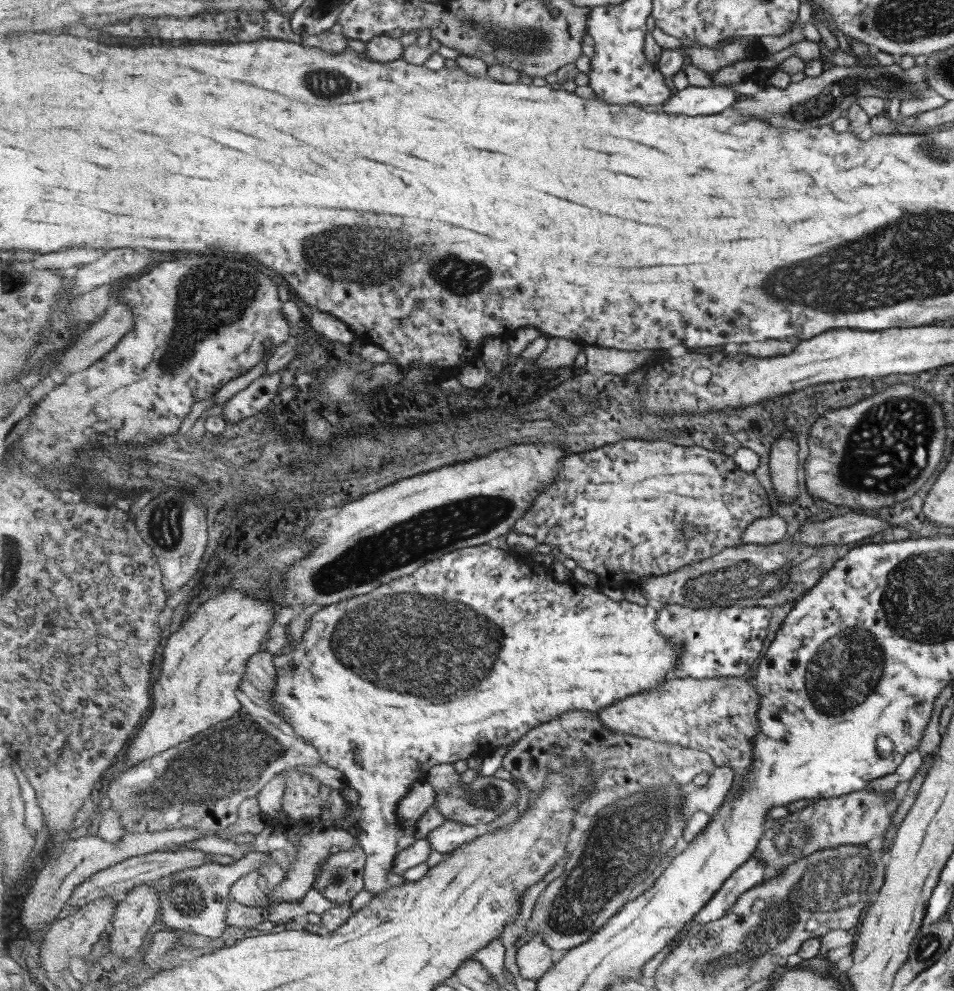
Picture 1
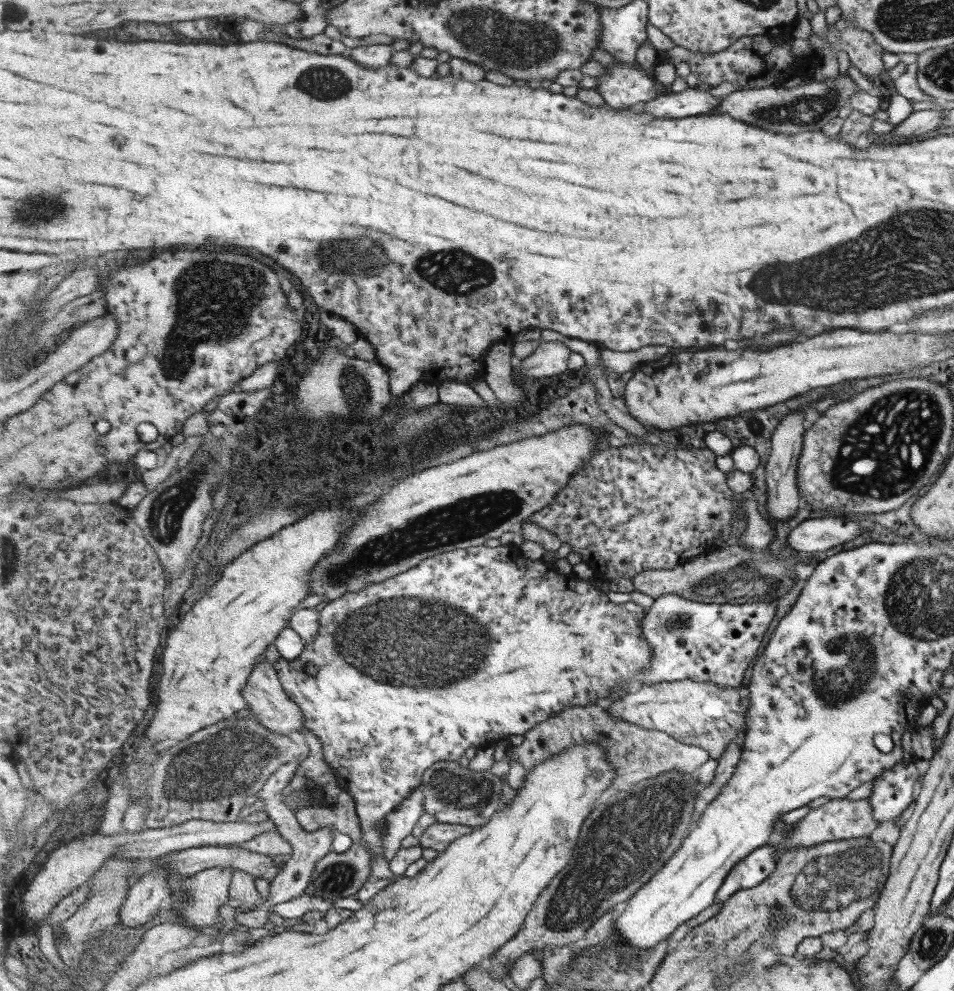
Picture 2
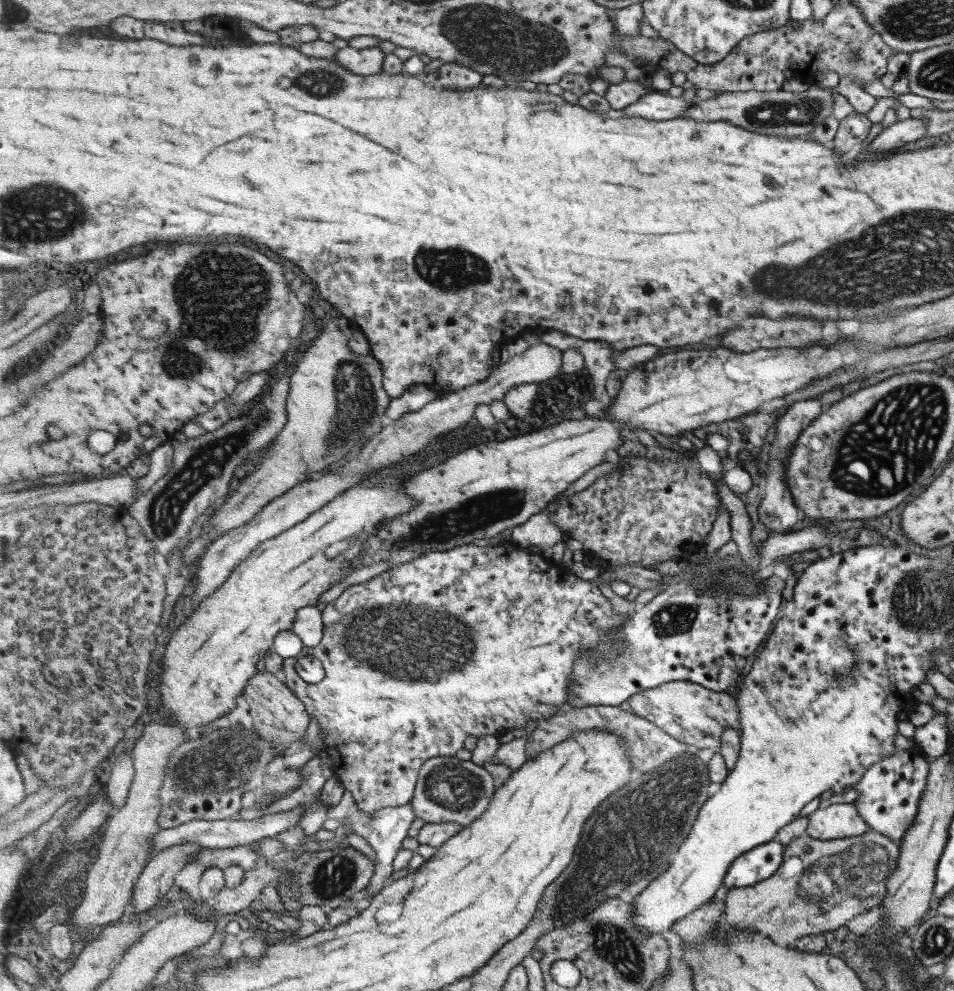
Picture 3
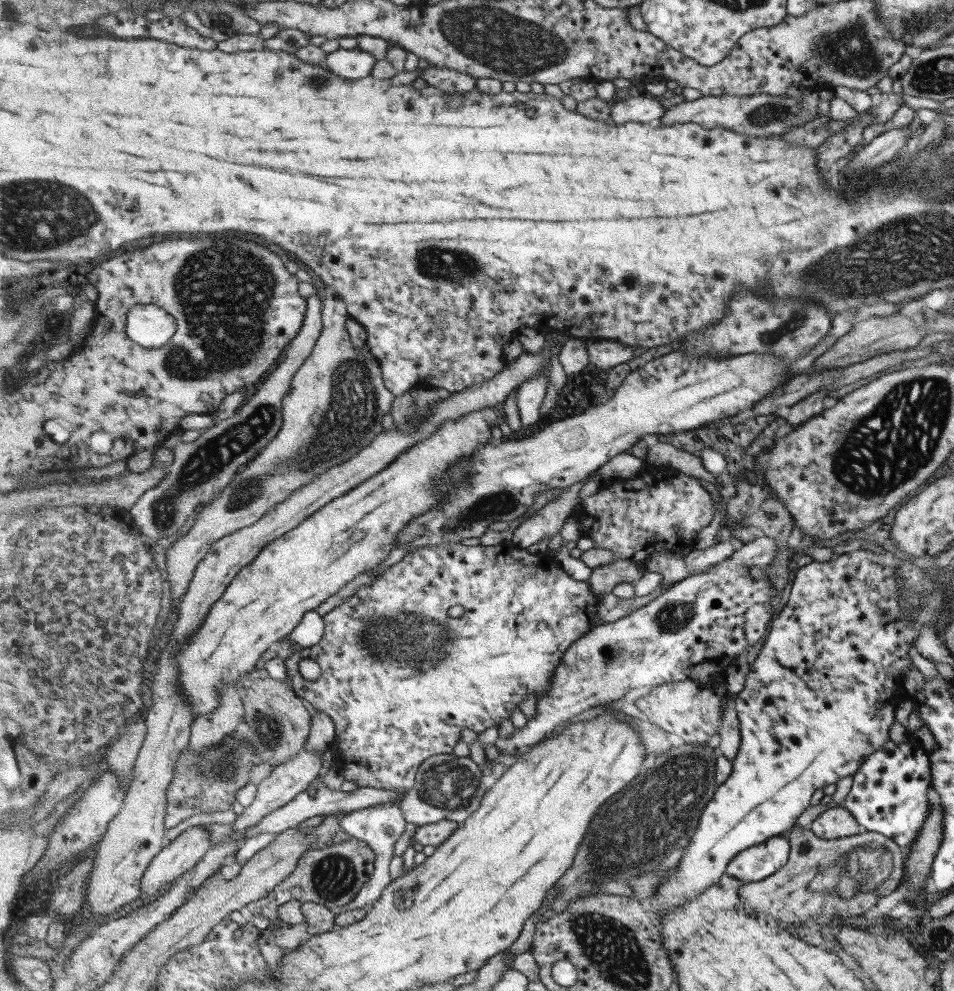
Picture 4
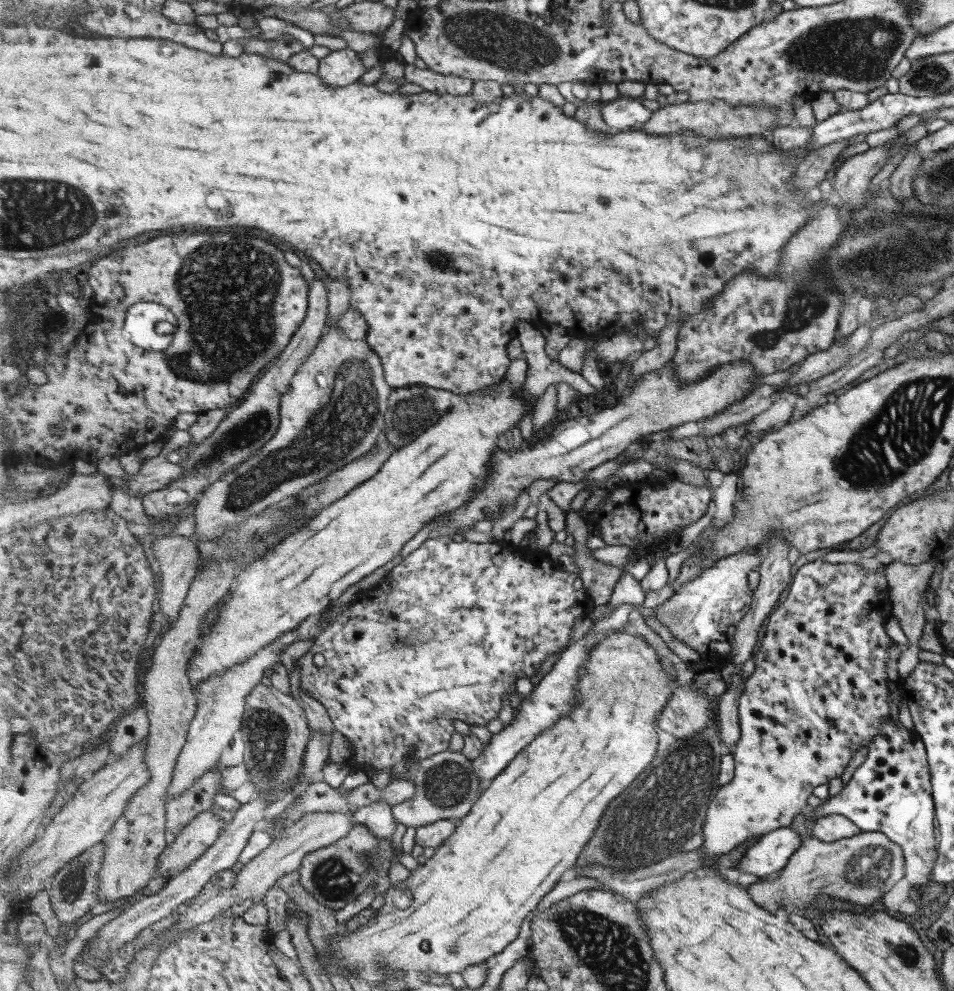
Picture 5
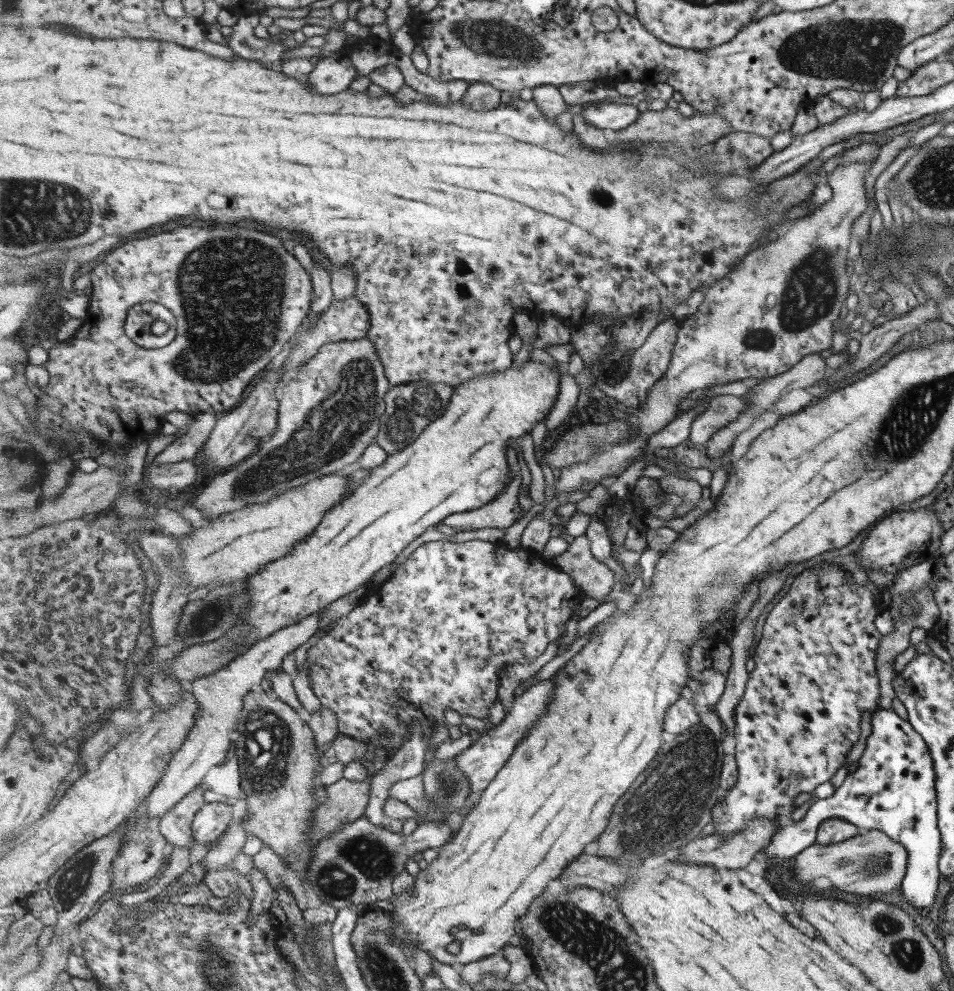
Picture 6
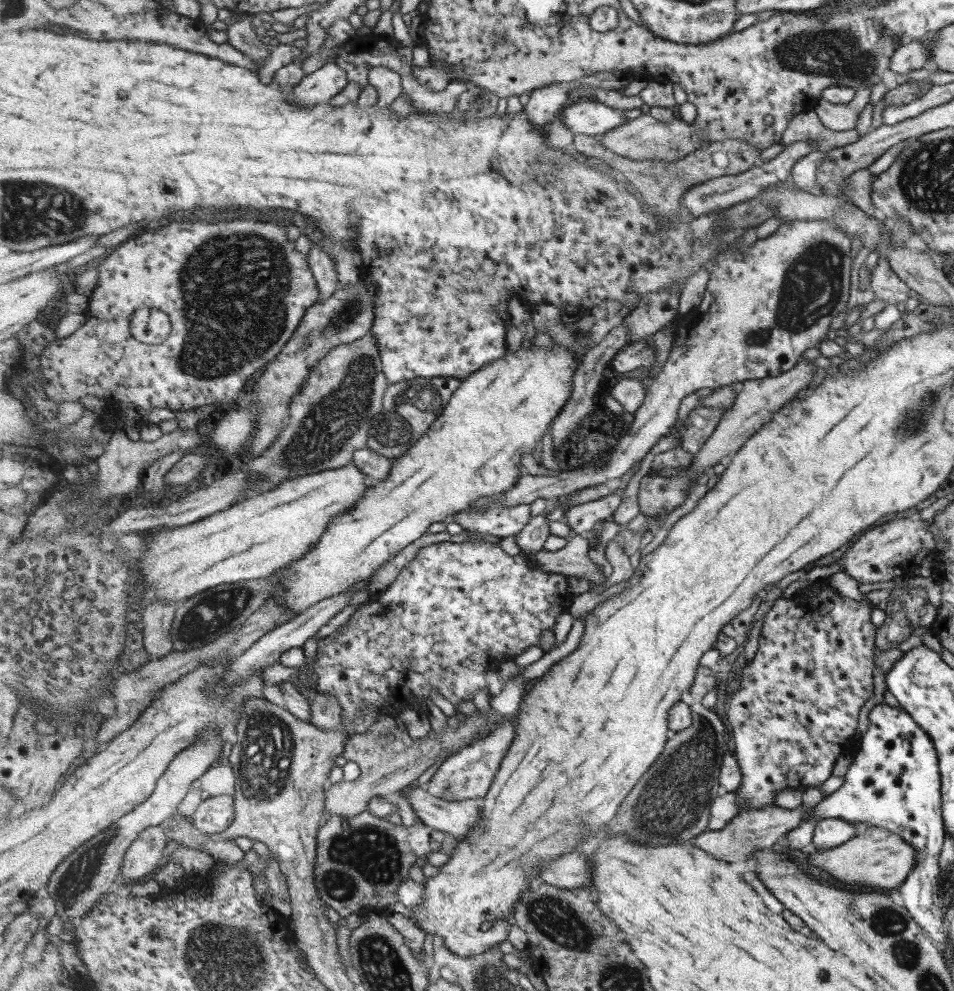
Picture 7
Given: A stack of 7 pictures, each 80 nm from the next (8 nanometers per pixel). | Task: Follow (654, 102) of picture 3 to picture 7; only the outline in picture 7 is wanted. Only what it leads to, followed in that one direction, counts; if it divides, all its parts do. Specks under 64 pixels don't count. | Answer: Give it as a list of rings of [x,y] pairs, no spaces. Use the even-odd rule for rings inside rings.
[[[597,100],[567,103],[558,118],[573,136],[579,134],[602,136],[629,122],[623,117],[623,108],[611,108]]]

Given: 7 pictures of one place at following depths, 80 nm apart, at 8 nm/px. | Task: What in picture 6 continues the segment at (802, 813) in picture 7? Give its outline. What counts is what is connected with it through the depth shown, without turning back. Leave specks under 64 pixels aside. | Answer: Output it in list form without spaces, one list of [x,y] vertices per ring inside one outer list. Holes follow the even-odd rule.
[[[753,817],[753,820],[750,820],[750,823],[741,832],[726,839],[715,834],[705,835],[682,847],[682,850],[677,852],[677,856],[680,861],[696,865],[711,865],[718,869],[743,869],[753,860],[753,856],[757,854],[758,850],[762,850],[766,844],[769,844],[771,835],[778,829],[778,826],[780,824],[774,823],[771,819]]]

